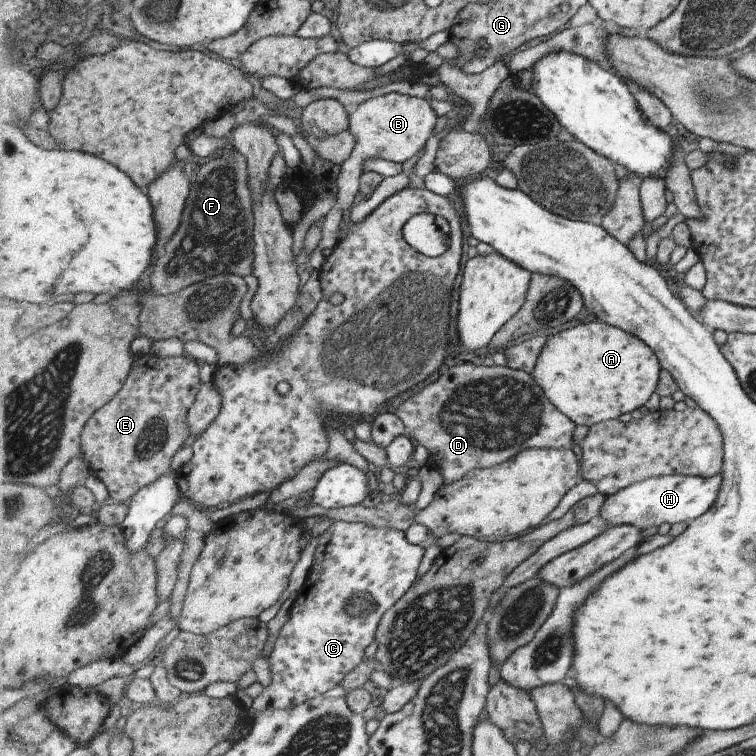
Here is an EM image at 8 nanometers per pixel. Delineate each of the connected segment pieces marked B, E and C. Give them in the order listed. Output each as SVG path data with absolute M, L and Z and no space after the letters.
M399 92L373 97L349 112L349 116L349 129L353 136L357 136L357 146L354 148L352 157L344 165L340 165L340 175L335 181L338 185L336 201L322 219L319 233L312 246L315 254L325 248L333 249L341 240L338 232L339 224L353 207L353 202L360 192L360 185L354 177L361 177L360 172L363 164L367 160L373 160L373 158L405 164L407 160L425 152L427 140L435 134L435 128L437 128L437 122L439 122L439 116L437 116L437 112L435 112L435 108L431 106L429 100L400 94Z
M150 352L139 355L121 391L89 420L82 435L82 457L90 463L91 474L107 486L111 500L117 503L131 501L138 491L171 470L173 456L190 443L192 426L188 424L188 413L201 388L198 378L200 366L199 362L187 356L160 358Z
M333 521L318 540L310 575L305 578L300 588L301 594L298 594L291 605L289 619L278 632L274 649L269 656L269 668L273 676L271 686L253 700L247 718L254 719L269 708L295 708L339 685L363 662L367 646L376 639L385 613L393 608L414 584L423 554L423 546L411 544L405 536L405 531L373 528L360 522Z

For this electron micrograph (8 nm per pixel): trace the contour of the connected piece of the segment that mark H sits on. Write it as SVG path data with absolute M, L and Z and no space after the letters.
M719 473L713 478L702 476L683 476L682 474L663 475L657 478L649 478L643 482L636 482L623 488L615 494L607 495L607 502L603 504L603 510L599 516L607 524L621 526L631 524L641 530L652 526L661 526L665 522L681 524L692 523L699 516L709 512L720 498L723 490L724 476Z

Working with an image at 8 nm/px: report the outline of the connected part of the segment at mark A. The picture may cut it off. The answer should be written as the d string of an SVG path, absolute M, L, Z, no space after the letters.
M597 319L551 335L532 375L561 412L590 427L645 406L657 390L661 370L660 357L641 337Z

